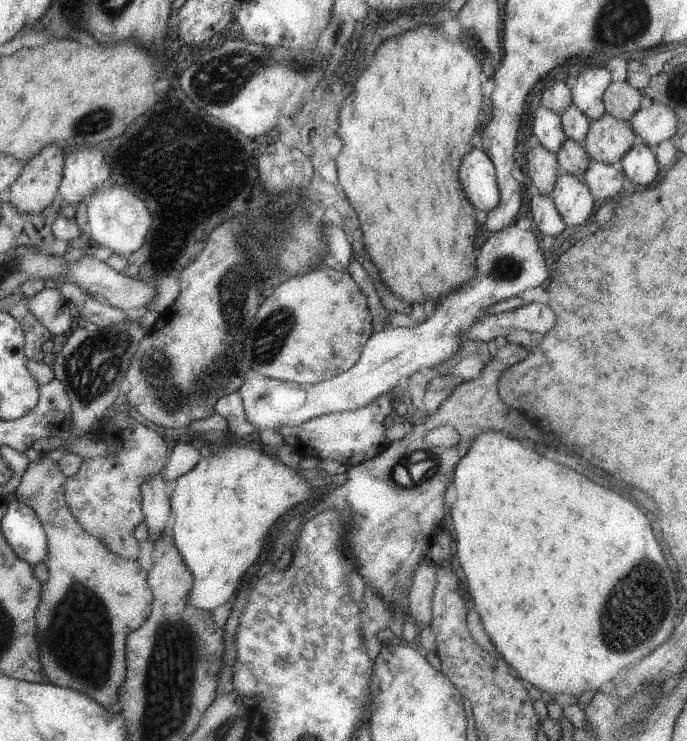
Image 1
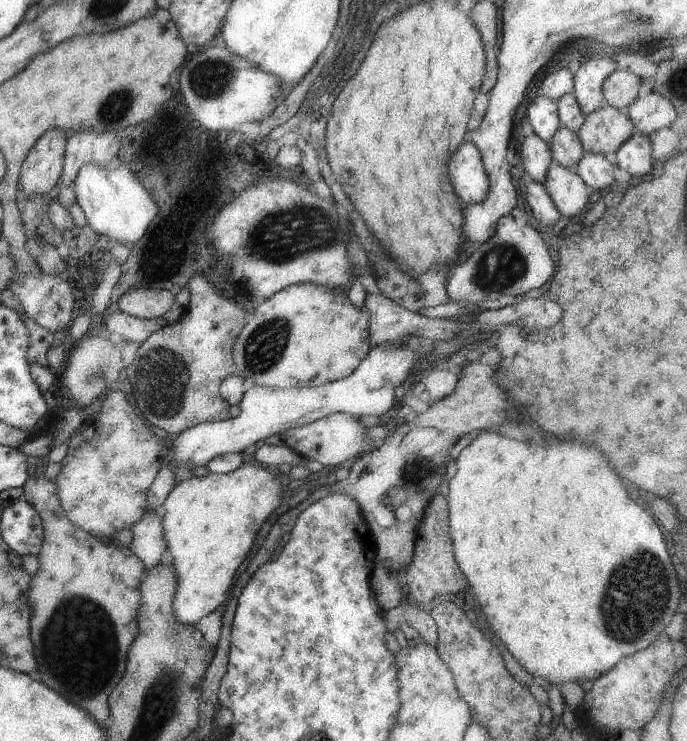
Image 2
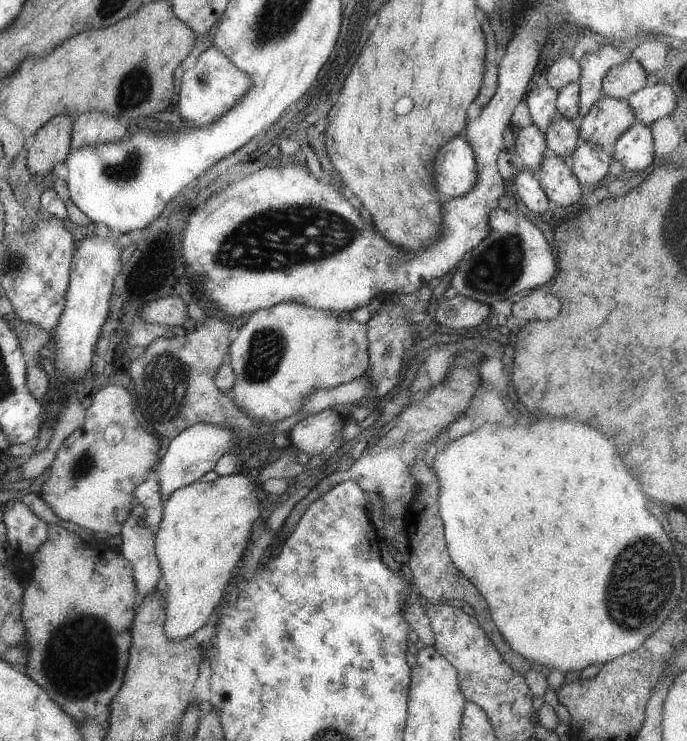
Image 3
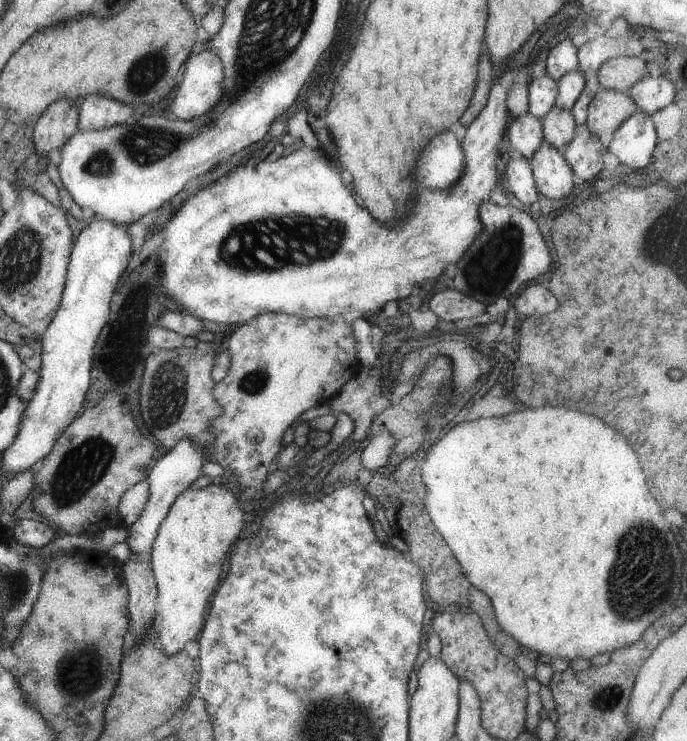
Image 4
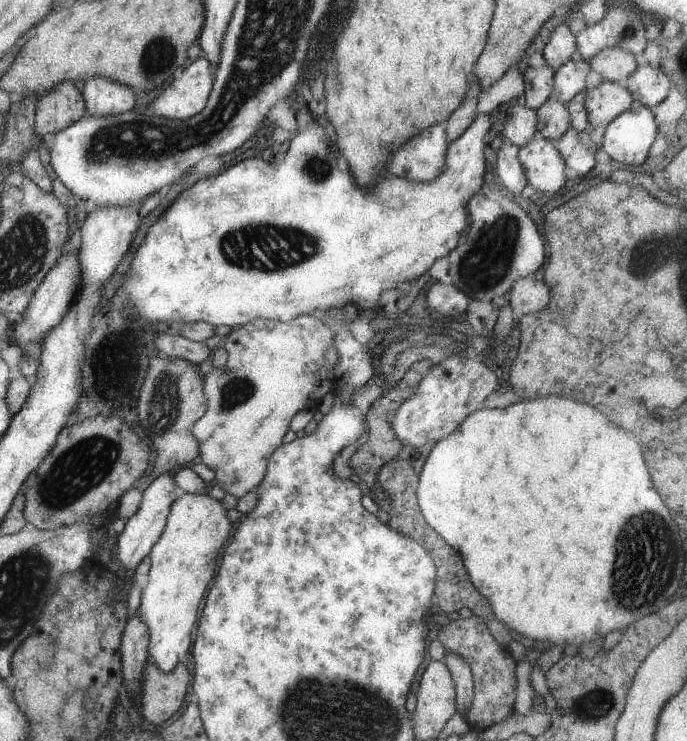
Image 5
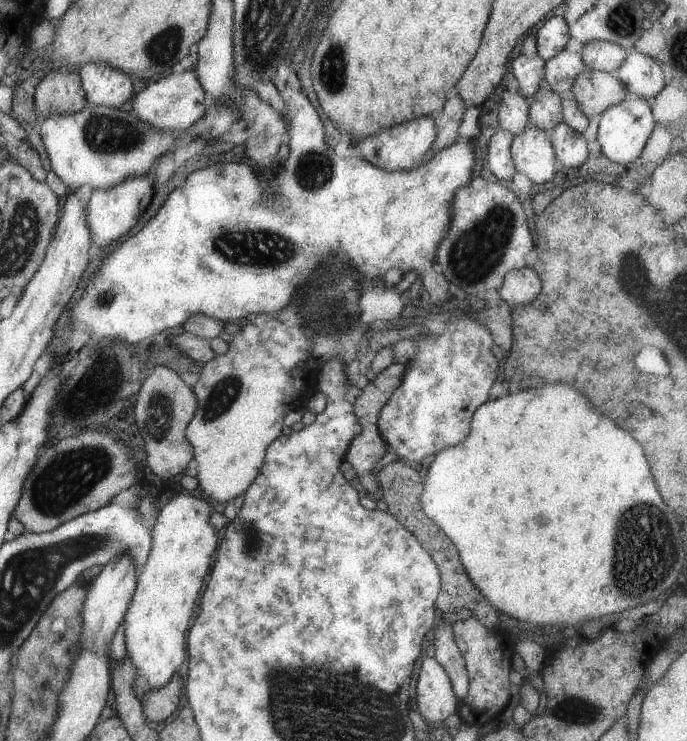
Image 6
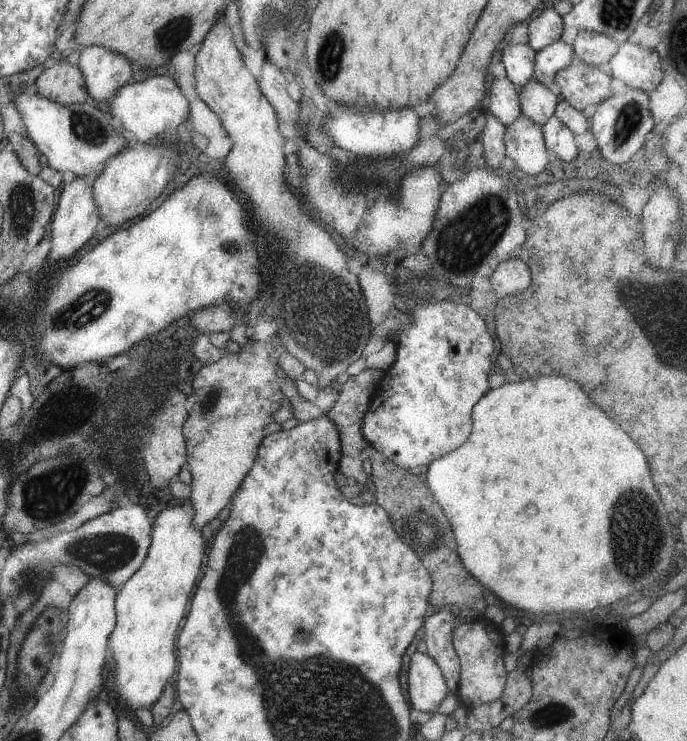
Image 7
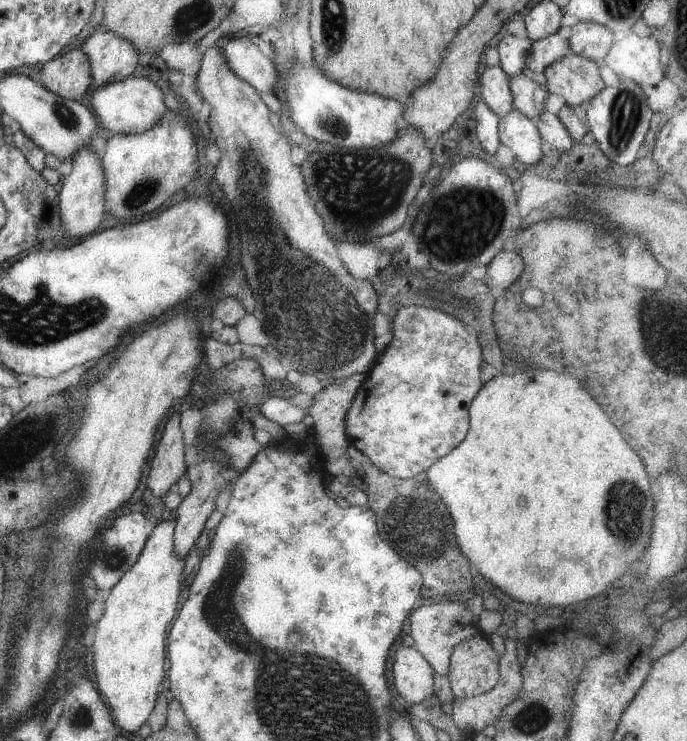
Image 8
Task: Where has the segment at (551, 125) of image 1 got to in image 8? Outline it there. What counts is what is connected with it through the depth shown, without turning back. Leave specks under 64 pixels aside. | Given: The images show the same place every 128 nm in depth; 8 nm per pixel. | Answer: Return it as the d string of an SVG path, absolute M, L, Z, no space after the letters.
M506 35L497 44L499 67L509 78L522 74L521 71L525 67L524 60L531 43L528 37L519 38Z

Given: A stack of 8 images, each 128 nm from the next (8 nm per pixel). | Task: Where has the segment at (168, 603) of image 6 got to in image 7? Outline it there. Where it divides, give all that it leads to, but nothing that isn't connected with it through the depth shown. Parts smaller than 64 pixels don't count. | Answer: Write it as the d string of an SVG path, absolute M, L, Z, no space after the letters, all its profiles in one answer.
M179 504L179 506L171 506L162 512L157 514L155 520L153 520L152 530L150 531L150 544L147 548L147 555L145 560L141 562L141 566L123 582L123 585L117 590L115 594L115 600L113 600L113 608L115 612L115 626L107 638L107 646L109 649L109 658L112 659L112 667L109 664L110 671L113 677L114 692L117 695L117 701L120 702L120 706L123 711L129 712L130 715L135 716L137 710L149 709L152 704L155 704L155 700L159 698L163 688L167 685L167 682L173 679L174 673L177 671L177 655L175 654L175 640L177 639L177 632L181 628L184 622L185 616L189 611L189 594L191 594L191 588L195 586L197 582L197 574L199 574L199 568L201 568L201 558L204 554L203 538L201 538L201 530L191 526L191 518L193 518L193 508L191 504Z

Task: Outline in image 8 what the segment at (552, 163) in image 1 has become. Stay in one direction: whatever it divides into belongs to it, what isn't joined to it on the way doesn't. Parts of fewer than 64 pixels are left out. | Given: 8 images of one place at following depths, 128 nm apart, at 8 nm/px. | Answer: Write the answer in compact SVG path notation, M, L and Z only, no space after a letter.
M480 66L477 90L481 100L498 116L506 115L512 109L512 94L509 77L501 67Z

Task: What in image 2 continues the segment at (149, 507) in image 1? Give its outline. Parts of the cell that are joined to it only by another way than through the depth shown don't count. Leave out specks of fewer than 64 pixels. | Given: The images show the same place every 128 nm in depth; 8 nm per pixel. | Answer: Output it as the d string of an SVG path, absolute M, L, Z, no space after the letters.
M147 509L129 529L132 540L127 548L144 564L145 570L159 564L166 549L160 511Z

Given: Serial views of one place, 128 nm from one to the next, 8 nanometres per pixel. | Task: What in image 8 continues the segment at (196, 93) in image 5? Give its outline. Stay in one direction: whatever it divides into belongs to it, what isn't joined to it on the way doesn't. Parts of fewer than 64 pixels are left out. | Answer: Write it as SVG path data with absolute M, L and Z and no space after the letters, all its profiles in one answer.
M129 75L123 80L97 87L91 94L90 104L97 122L107 130L118 134L142 133L164 116L167 108L161 96L155 82Z

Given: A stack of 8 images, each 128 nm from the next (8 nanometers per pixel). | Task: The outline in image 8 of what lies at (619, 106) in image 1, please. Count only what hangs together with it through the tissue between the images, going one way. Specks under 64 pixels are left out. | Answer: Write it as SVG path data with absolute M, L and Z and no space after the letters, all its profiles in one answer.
M578 21L571 28L568 42L569 52L584 59L603 58L614 43L613 33L604 26L587 21Z

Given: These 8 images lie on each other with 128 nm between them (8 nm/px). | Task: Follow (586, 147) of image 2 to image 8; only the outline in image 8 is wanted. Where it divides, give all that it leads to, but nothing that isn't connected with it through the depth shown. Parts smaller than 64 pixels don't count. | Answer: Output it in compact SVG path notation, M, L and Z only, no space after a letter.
M571 52L565 53L563 58L544 68L543 74L548 92L564 98L565 104L570 107L577 106L586 100L590 101L604 87L594 61L584 59Z

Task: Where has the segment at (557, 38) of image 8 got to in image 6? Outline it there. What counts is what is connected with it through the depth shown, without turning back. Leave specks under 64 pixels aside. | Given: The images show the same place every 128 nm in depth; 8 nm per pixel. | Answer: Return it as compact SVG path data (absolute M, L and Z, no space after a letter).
M563 49L544 62L543 84L557 94L570 90L573 79L582 72L583 68L584 62L580 54Z

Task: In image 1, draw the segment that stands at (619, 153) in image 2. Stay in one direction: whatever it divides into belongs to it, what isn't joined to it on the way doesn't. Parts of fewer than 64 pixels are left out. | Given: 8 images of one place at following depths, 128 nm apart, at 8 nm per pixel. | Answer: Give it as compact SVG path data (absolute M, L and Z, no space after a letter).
M637 140L620 158L622 174L632 183L647 186L657 176L657 163L653 150Z

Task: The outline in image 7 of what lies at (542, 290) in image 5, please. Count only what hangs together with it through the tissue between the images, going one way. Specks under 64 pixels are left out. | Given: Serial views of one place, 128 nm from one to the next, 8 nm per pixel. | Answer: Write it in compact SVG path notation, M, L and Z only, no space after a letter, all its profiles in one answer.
M507 258L495 266L495 270L487 280L495 295L503 298L503 296L524 292L531 282L531 276L525 263L519 259Z

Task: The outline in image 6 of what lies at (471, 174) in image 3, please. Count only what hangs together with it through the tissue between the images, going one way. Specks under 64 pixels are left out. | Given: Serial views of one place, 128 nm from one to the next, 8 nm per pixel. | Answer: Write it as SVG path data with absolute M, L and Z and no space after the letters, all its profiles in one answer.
M419 116L409 120L407 124L399 124L389 130L383 130L383 134L373 134L367 136L365 140L363 138L357 140L357 148L359 148L357 156L384 171L413 170L426 162L423 156L431 148L433 140L435 140L435 126L432 116Z

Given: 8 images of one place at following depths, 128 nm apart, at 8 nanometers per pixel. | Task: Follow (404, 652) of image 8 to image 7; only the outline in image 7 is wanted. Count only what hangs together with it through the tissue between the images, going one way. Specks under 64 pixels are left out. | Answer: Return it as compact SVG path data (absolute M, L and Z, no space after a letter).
M414 652L407 670L407 696L411 708L431 716L437 704L448 694L437 664L426 653Z

